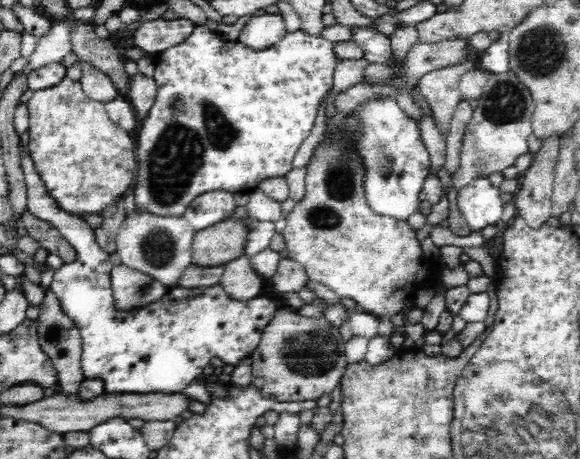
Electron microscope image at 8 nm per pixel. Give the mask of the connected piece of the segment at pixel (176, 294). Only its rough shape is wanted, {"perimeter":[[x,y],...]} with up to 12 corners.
{"perimeter":[[27,143],[27,207],[77,250],[49,289],[107,393],[179,393],[259,346],[275,299],[169,288],[117,314],[109,255]]}

